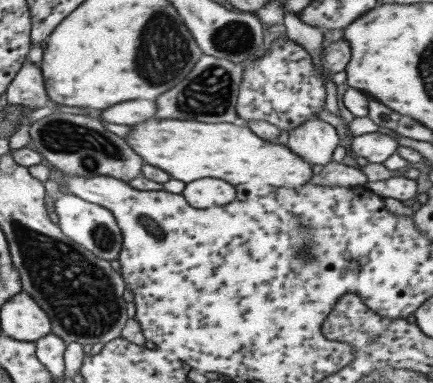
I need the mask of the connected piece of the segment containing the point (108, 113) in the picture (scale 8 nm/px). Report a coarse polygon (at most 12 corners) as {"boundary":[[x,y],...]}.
{"boundary":[[120,102],[97,112],[108,124],[136,126],[154,116],[154,102]]}

